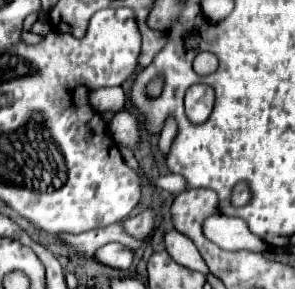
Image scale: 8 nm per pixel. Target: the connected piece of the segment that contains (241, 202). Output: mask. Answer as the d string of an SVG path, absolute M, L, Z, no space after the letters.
M240 182L237 184L232 192L231 202L235 207L241 207L246 205L251 199L251 193L248 184L243 184L245 182Z

